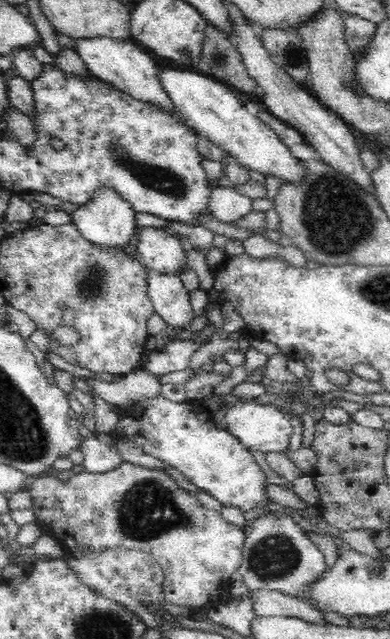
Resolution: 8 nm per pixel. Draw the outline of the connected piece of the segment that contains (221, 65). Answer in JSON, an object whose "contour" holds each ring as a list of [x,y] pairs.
{"contour":[[[214,25],[206,29],[202,55],[189,69],[216,78],[238,93],[251,94],[257,86],[232,39]]]}

